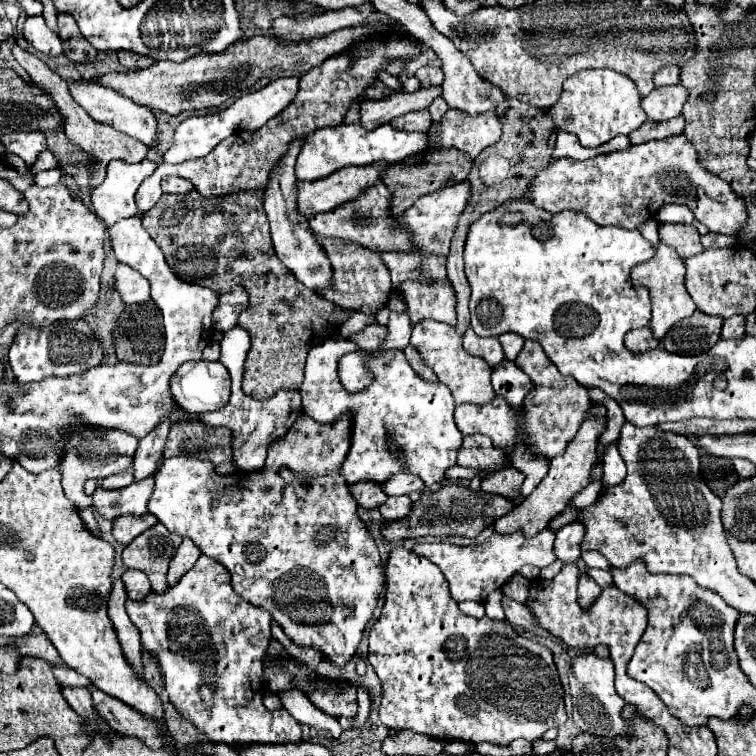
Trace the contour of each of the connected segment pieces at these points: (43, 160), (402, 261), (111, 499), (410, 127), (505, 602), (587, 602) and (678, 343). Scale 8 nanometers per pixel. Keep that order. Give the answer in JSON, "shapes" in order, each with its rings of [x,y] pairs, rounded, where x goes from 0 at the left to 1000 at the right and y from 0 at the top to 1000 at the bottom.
{"shapes":[[[[54,201],[49,214],[38,222],[41,228],[52,228],[52,225],[67,225],[67,222],[75,222],[75,212],[70,212],[70,201]]],[[[507,333],[504,341],[509,344],[515,360],[517,360],[517,370],[520,370],[520,381],[525,381],[533,370],[538,368],[560,368],[554,362],[557,354],[557,339],[552,336],[525,336],[525,333]]],[[[197,630],[197,635],[181,635],[155,648],[128,643],[128,648],[123,651],[123,669],[142,688],[152,688],[157,680],[192,683],[197,680],[194,664],[200,653],[202,653],[202,630]]],[[[557,146],[557,148],[538,148],[536,153],[520,156],[515,164],[536,175],[567,175],[573,159],[567,153],[567,146]]],[[[665,788],[665,791],[663,791],[663,802],[665,802],[665,807],[668,807],[668,820],[671,820],[673,825],[679,825],[679,828],[681,828],[681,825],[687,825],[687,828],[710,825],[708,817],[702,815],[702,810],[700,810],[692,799],[687,799],[687,796]]],[[[769,759],[766,762],[766,780],[763,783],[766,783],[766,799],[771,804],[779,804],[787,796],[787,791],[795,786],[795,775],[782,762]]],[[[922,410],[917,418],[896,426],[882,439],[874,458],[885,466],[906,468],[906,471],[930,468],[948,450],[954,450],[954,429],[956,429],[954,421],[935,418]]]]}

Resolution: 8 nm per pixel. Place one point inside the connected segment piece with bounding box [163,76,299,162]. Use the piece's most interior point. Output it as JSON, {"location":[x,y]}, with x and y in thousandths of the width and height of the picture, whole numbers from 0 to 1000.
{"location":[262,179]}

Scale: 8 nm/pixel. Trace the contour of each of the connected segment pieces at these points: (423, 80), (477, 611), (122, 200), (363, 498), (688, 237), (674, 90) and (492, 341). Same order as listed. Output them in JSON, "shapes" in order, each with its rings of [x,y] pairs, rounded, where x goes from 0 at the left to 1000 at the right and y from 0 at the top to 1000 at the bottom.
{"shapes":[[[[565,85],[549,95],[549,103],[554,106],[557,116],[570,116],[570,114],[581,114],[586,108],[586,95],[583,95],[583,90]]],[[[614,795],[606,799],[607,806],[616,813],[636,819],[642,813],[640,799],[628,795]]],[[[205,214],[144,217],[144,233],[120,254],[120,272],[126,283],[142,299],[149,299],[160,288],[184,286],[187,280],[179,272],[179,254],[205,222]]],[[[472,638],[472,640],[464,640],[462,651],[472,661],[472,667],[478,672],[485,672],[485,675],[504,669],[512,661],[512,653],[496,638]]],[[[872,296],[872,317],[888,325],[903,344],[927,333],[925,307],[914,296]]],[[[877,114],[861,119],[848,132],[848,143],[861,159],[877,161],[901,151],[906,132],[909,132],[909,119],[903,114]]],[[[623,434],[612,444],[612,460],[626,471],[639,474],[647,484],[665,476],[665,460],[663,460],[660,450],[657,447],[636,447]]]]}

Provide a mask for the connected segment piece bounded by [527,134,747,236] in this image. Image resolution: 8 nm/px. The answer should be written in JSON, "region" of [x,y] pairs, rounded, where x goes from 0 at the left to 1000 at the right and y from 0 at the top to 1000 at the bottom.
{"region":[[[903,177],[832,193],[824,201],[795,204],[774,214],[742,209],[702,238],[697,257],[729,283],[755,275],[774,280],[790,296],[811,296],[829,304],[840,304],[848,294],[864,288],[880,267],[906,267],[938,307],[978,312],[980,299],[988,296],[985,265],[959,238],[930,225],[917,190]]]}

